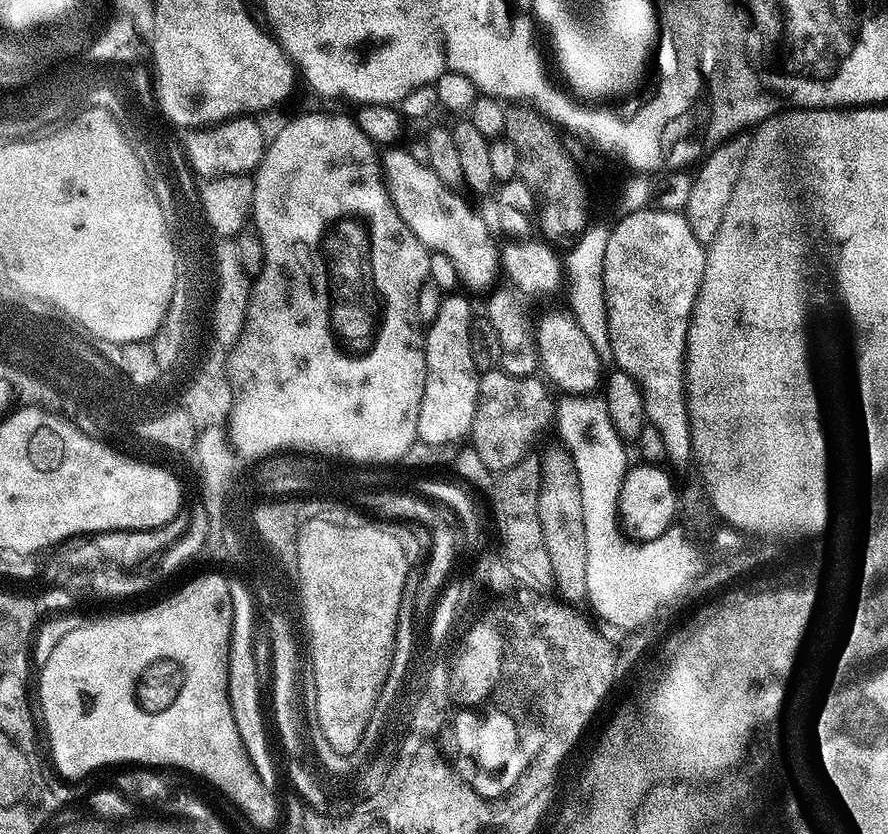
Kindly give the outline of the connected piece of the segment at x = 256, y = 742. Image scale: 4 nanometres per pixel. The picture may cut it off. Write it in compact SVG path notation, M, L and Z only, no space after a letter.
M244 614L233 618L232 642L229 645L228 696L231 698L232 713L240 737L255 766L255 772L263 780L263 784L273 787L277 781L278 768L272 766L272 756L264 752L264 732L260 732L260 708L256 708L256 696L260 698L260 644L255 642L256 626L248 622Z

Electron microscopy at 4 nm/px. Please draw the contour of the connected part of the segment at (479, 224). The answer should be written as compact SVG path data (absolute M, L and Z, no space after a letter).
M400 146L389 147L385 151L388 153L382 156L384 180L402 222L414 230L429 253L446 254L446 258L454 262L454 270L458 270L463 287L473 288L476 292L486 291L495 282L496 275L500 276L502 272L501 249L498 244L496 248L497 237L493 229L490 224L488 229L487 222L468 208L458 196L460 194L448 188L425 161L419 160L411 151L403 152L402 149Z

